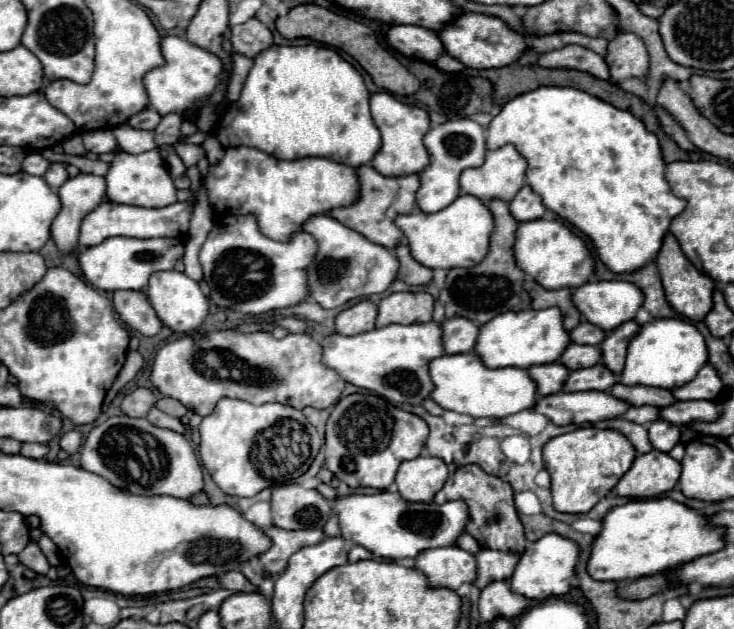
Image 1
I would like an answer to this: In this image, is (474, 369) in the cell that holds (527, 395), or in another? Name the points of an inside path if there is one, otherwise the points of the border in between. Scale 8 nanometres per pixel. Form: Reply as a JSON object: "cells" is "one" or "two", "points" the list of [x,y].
{"cells":"one","points":[[522,390]]}

